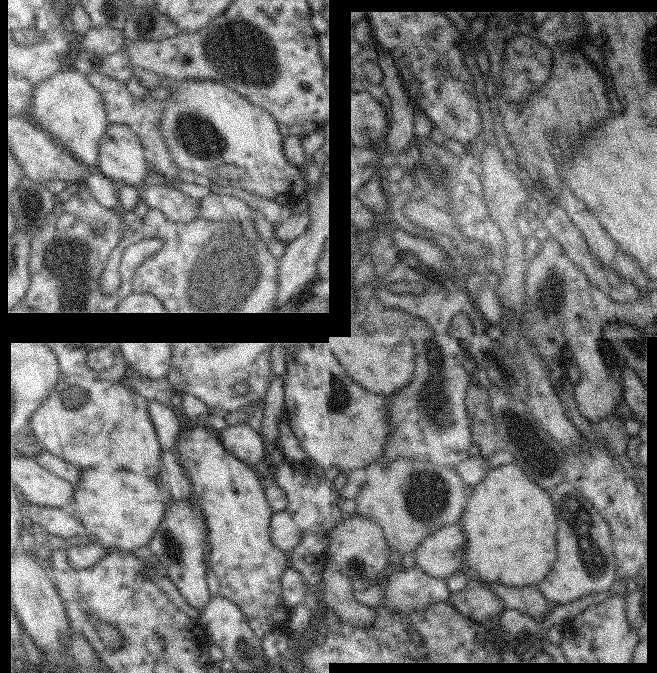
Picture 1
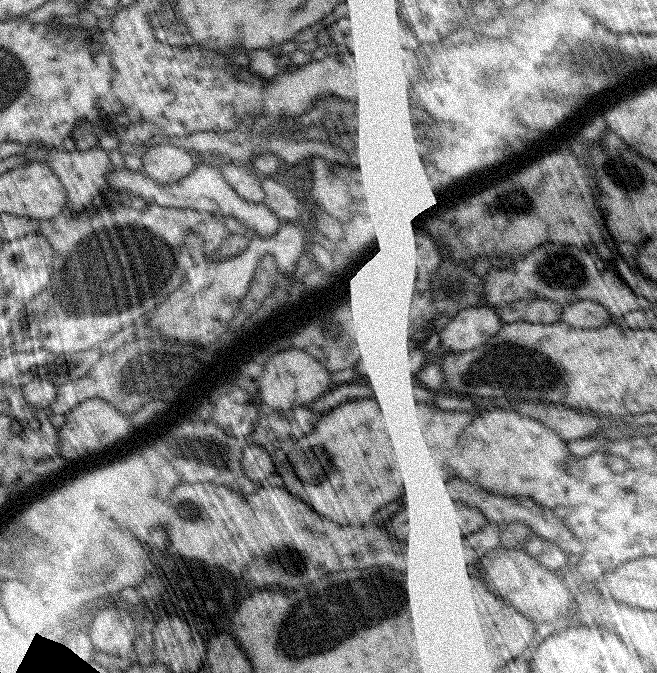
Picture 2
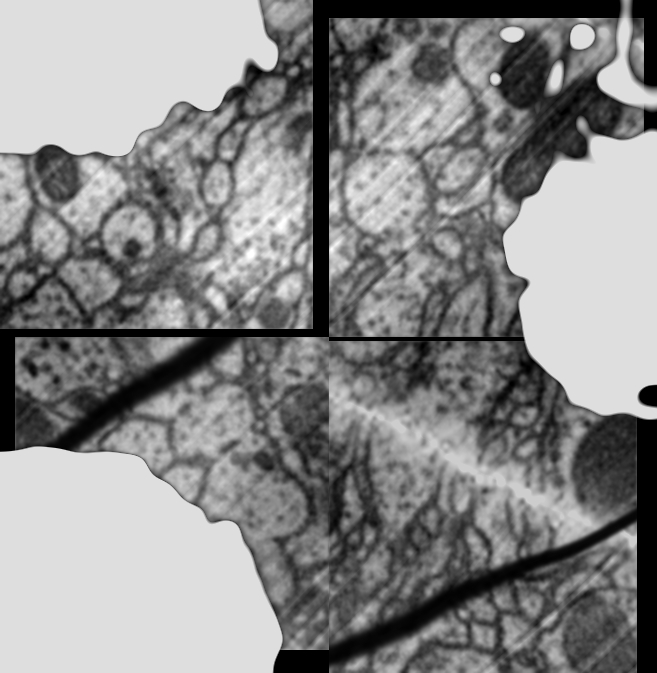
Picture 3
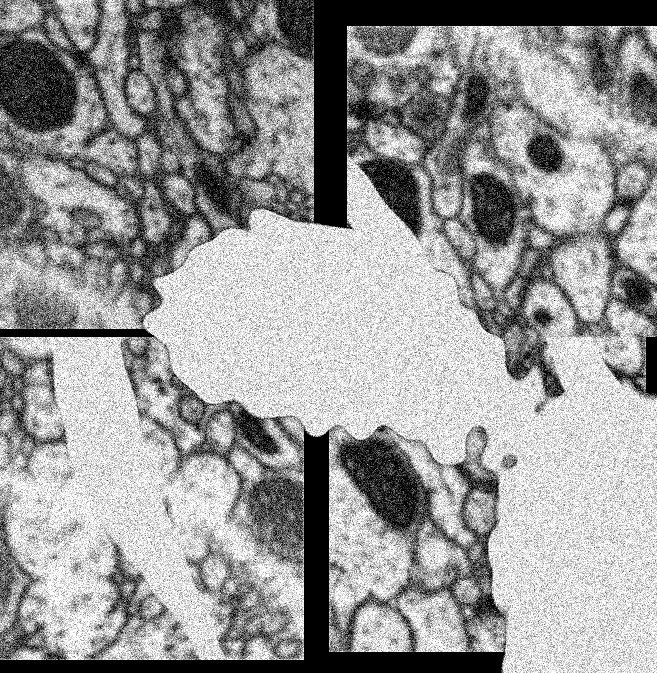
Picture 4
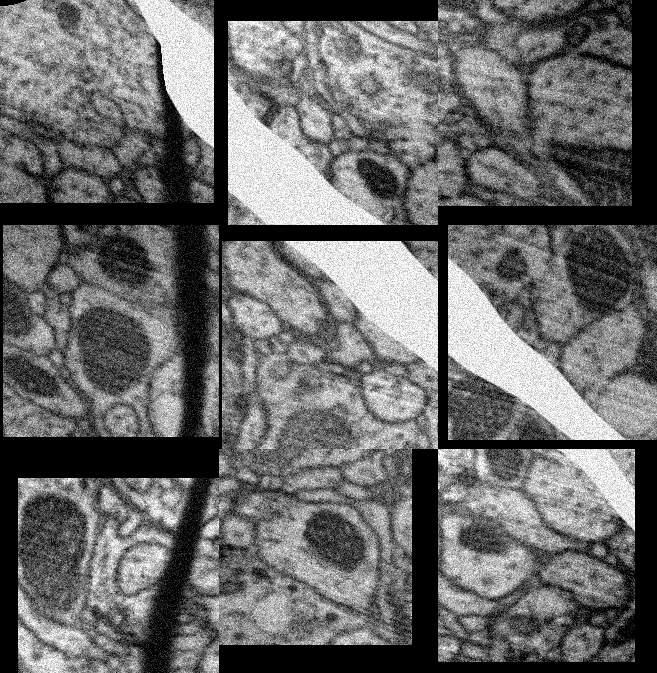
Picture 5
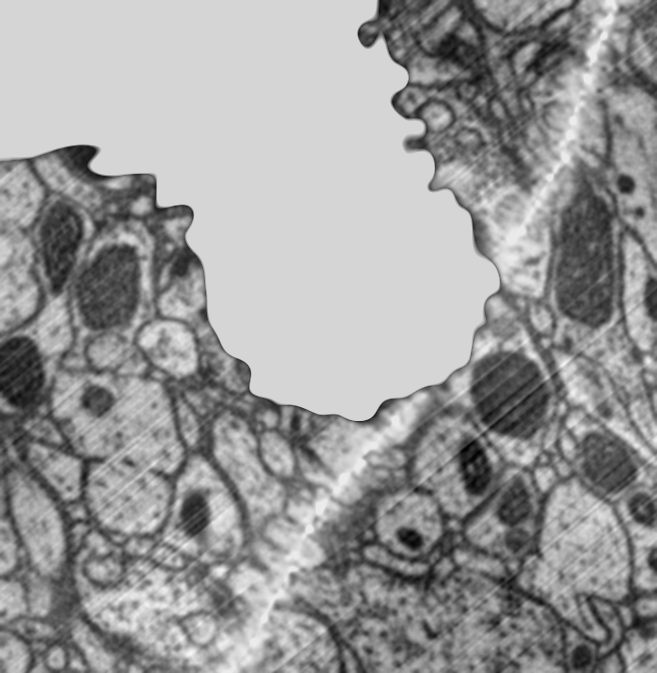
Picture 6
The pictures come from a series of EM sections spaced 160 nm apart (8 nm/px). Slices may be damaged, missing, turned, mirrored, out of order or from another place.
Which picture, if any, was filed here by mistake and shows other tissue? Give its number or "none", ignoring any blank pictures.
none

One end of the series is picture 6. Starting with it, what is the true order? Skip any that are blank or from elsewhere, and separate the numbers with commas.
6, 5, 1, 3, 2, 4

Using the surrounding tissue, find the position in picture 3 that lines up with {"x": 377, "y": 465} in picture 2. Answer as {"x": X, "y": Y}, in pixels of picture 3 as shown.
{"x": 400, "y": 123}

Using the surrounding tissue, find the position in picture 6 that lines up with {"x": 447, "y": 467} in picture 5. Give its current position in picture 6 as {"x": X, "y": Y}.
{"x": 125, "y": 238}

